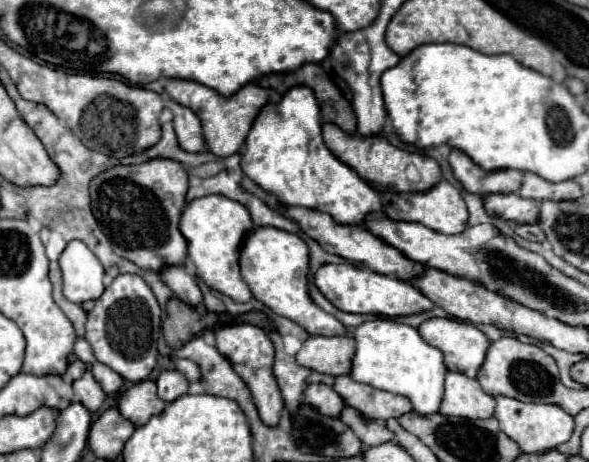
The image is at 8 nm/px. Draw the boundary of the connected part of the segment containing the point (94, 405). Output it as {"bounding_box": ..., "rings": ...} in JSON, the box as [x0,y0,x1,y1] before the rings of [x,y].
{"bounding_box":[73,371,105,413],"rings":[[[85,371],[81,379],[73,381],[73,391],[75,391],[77,401],[83,401],[83,405],[91,413],[95,413],[101,407],[103,399],[105,399],[105,393],[103,393],[101,385],[95,381],[95,377],[91,375],[91,371]]]}

